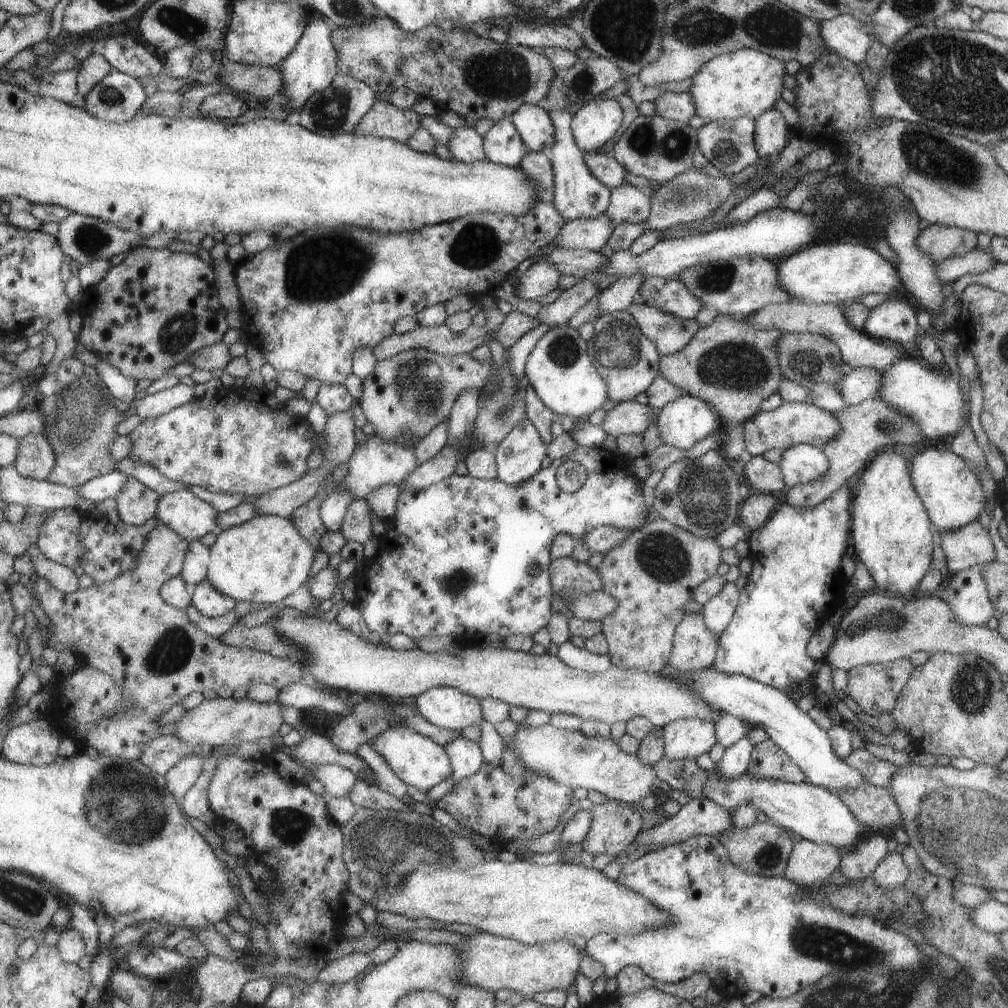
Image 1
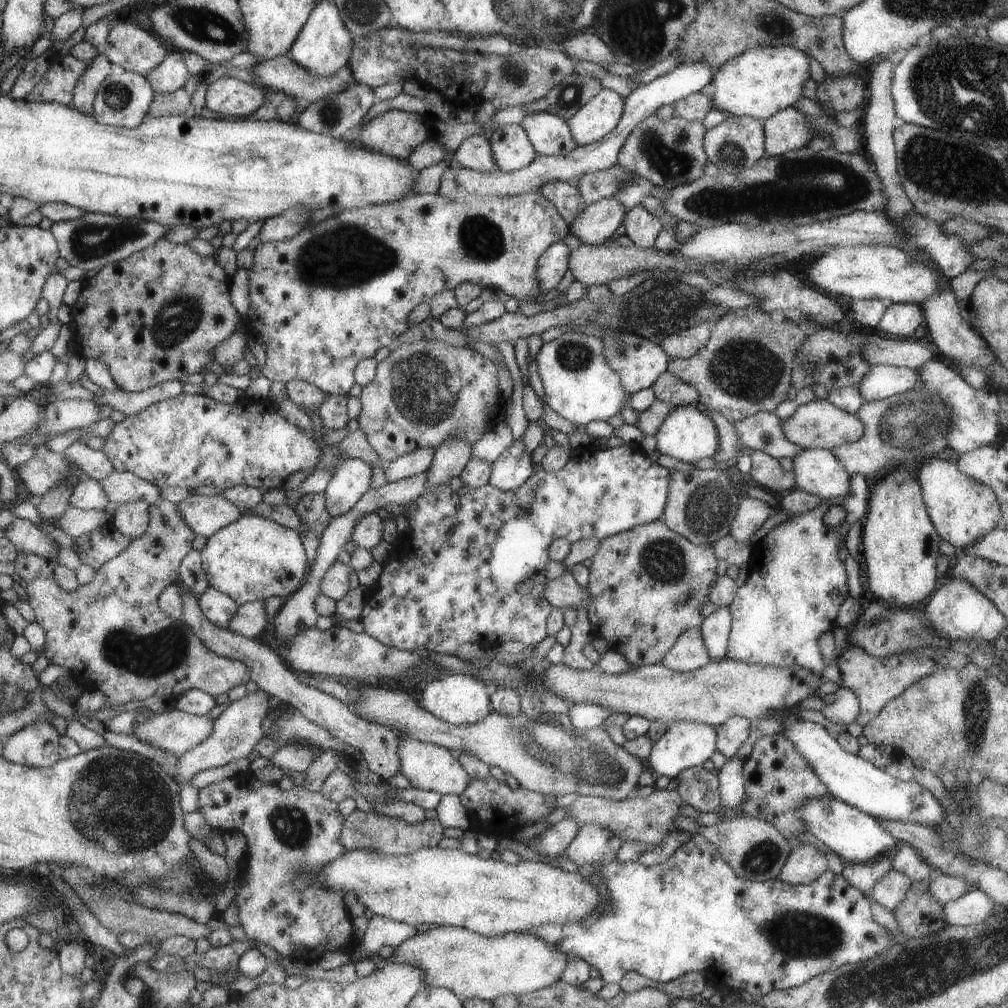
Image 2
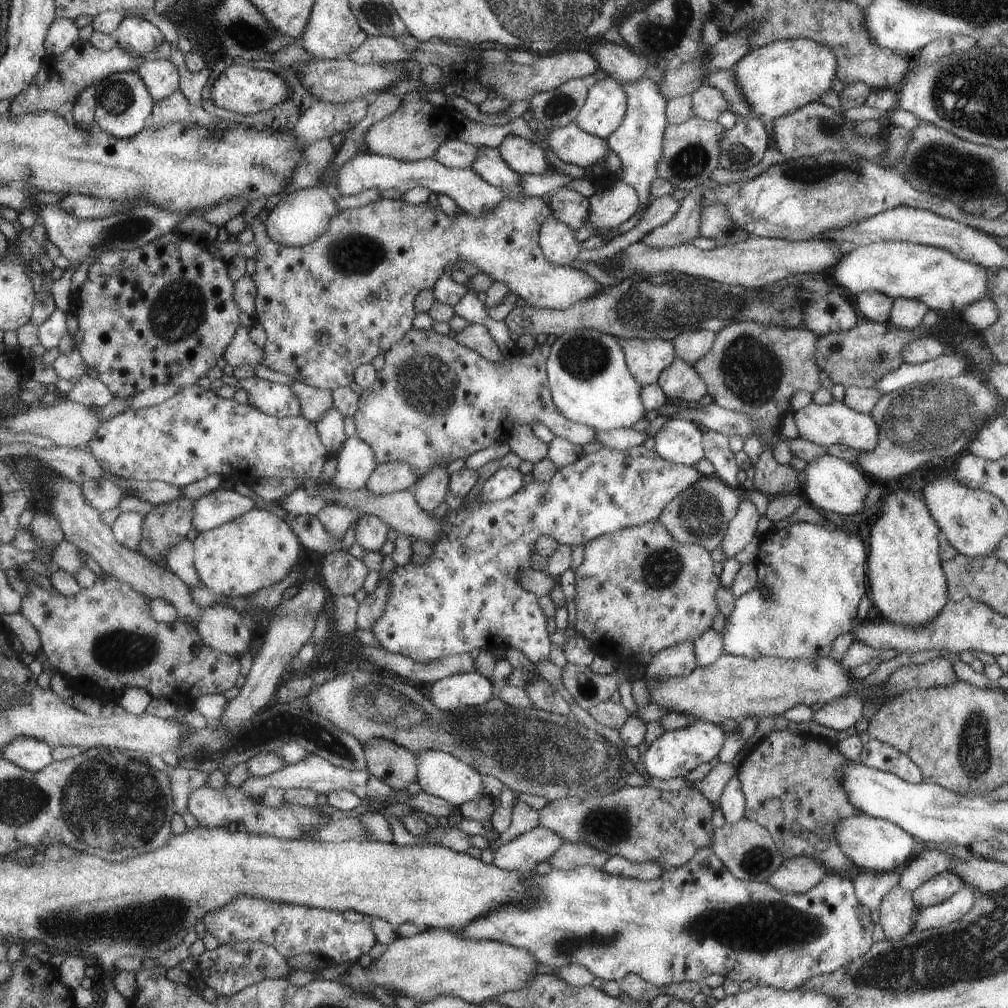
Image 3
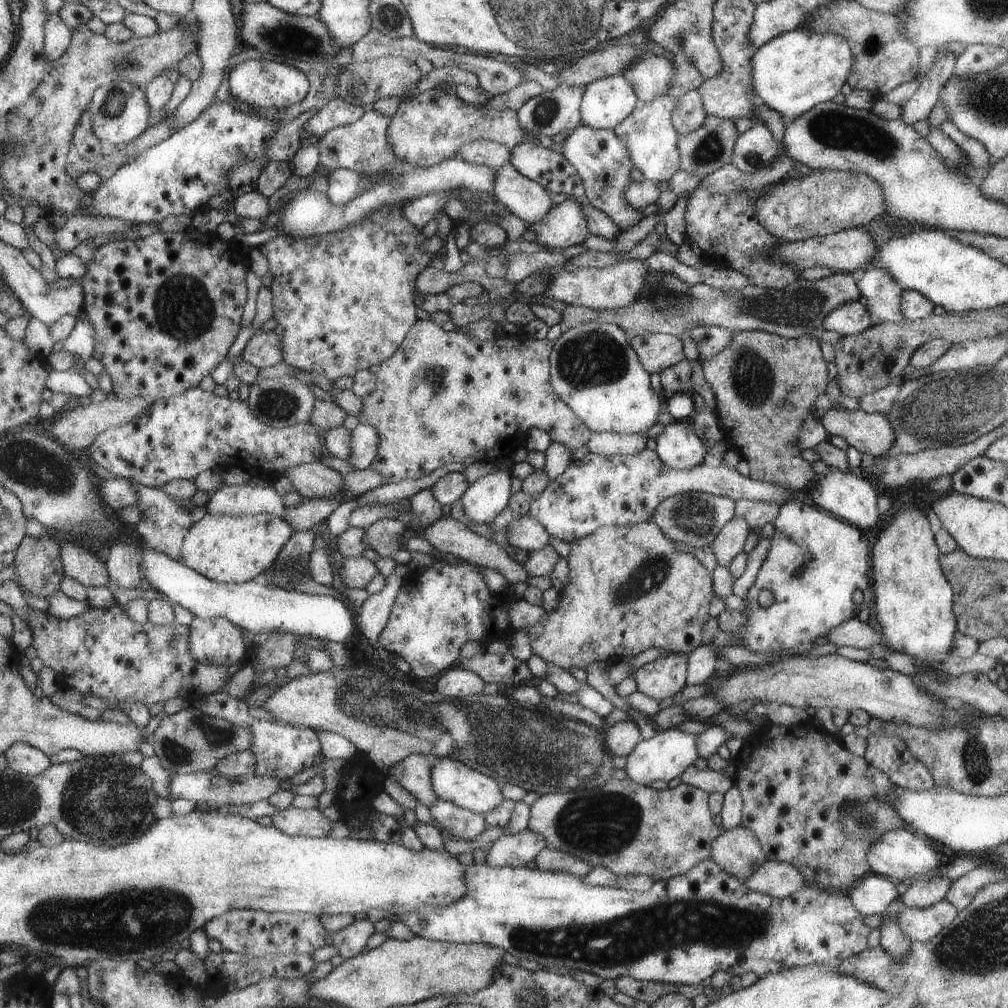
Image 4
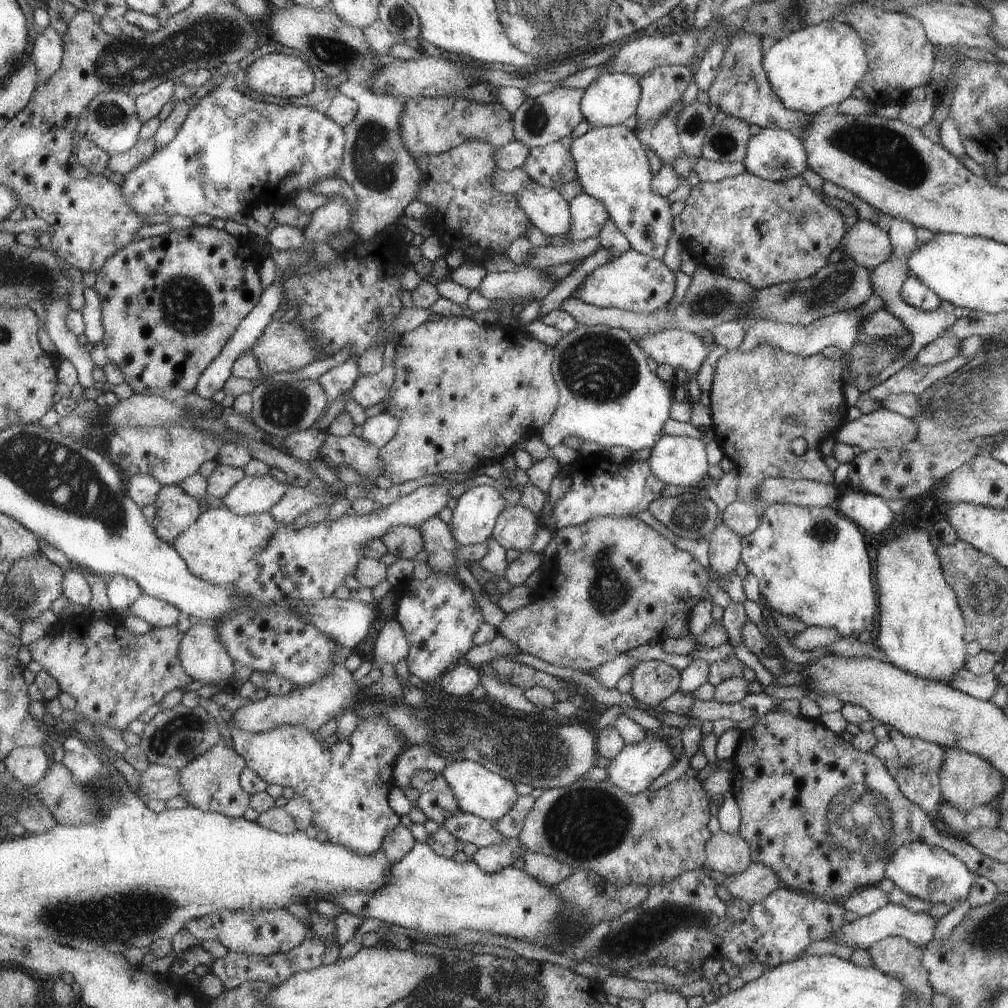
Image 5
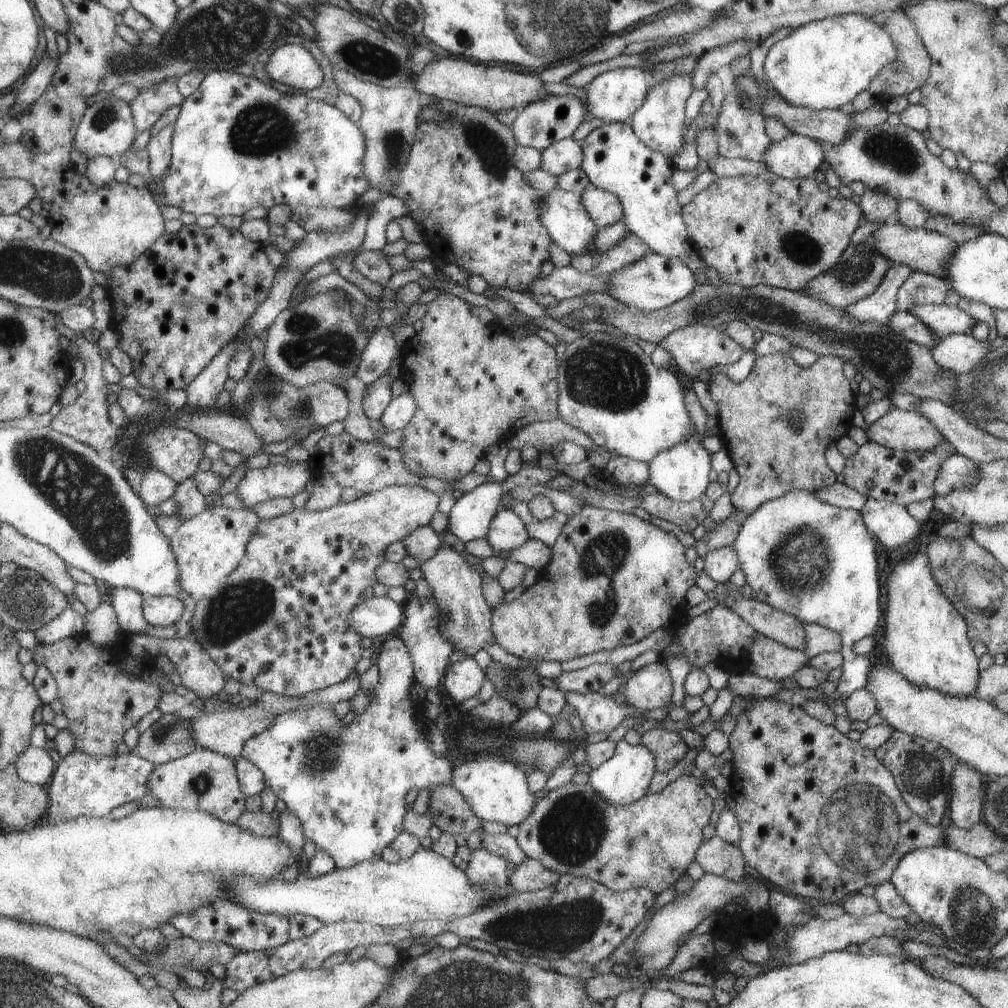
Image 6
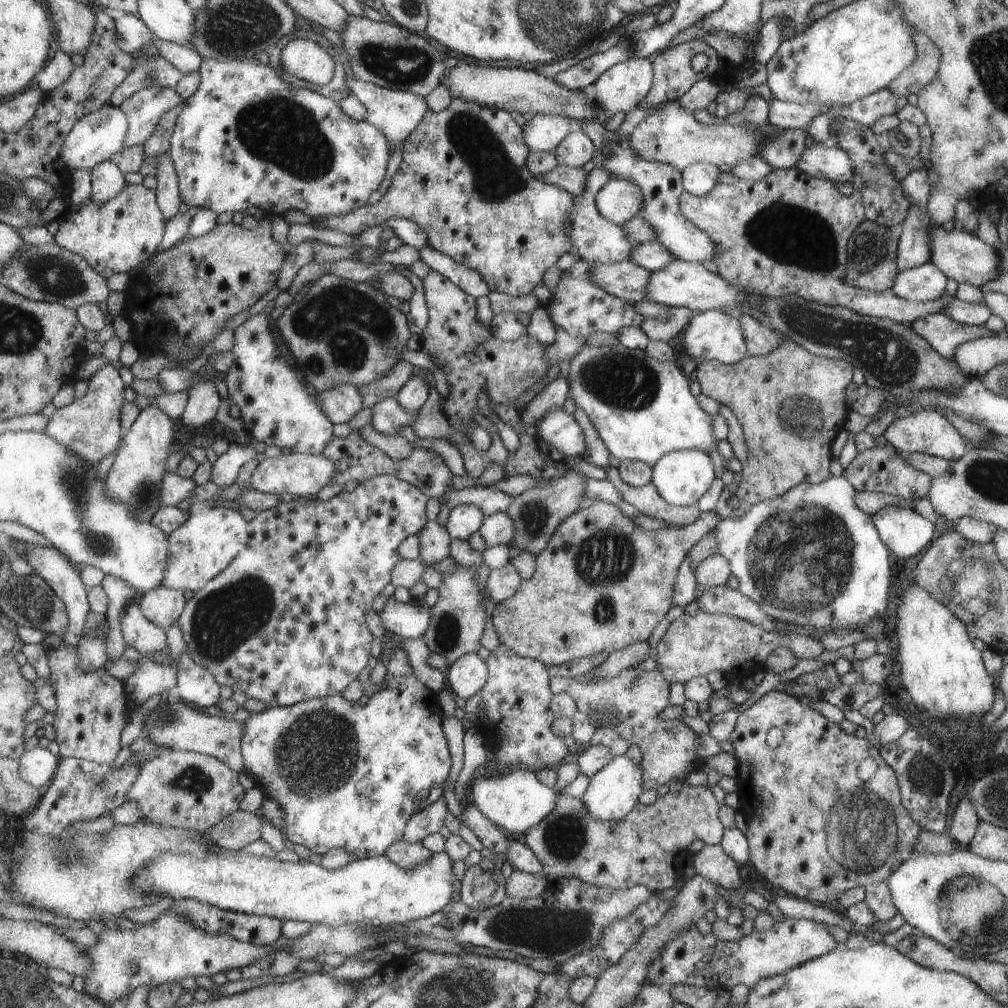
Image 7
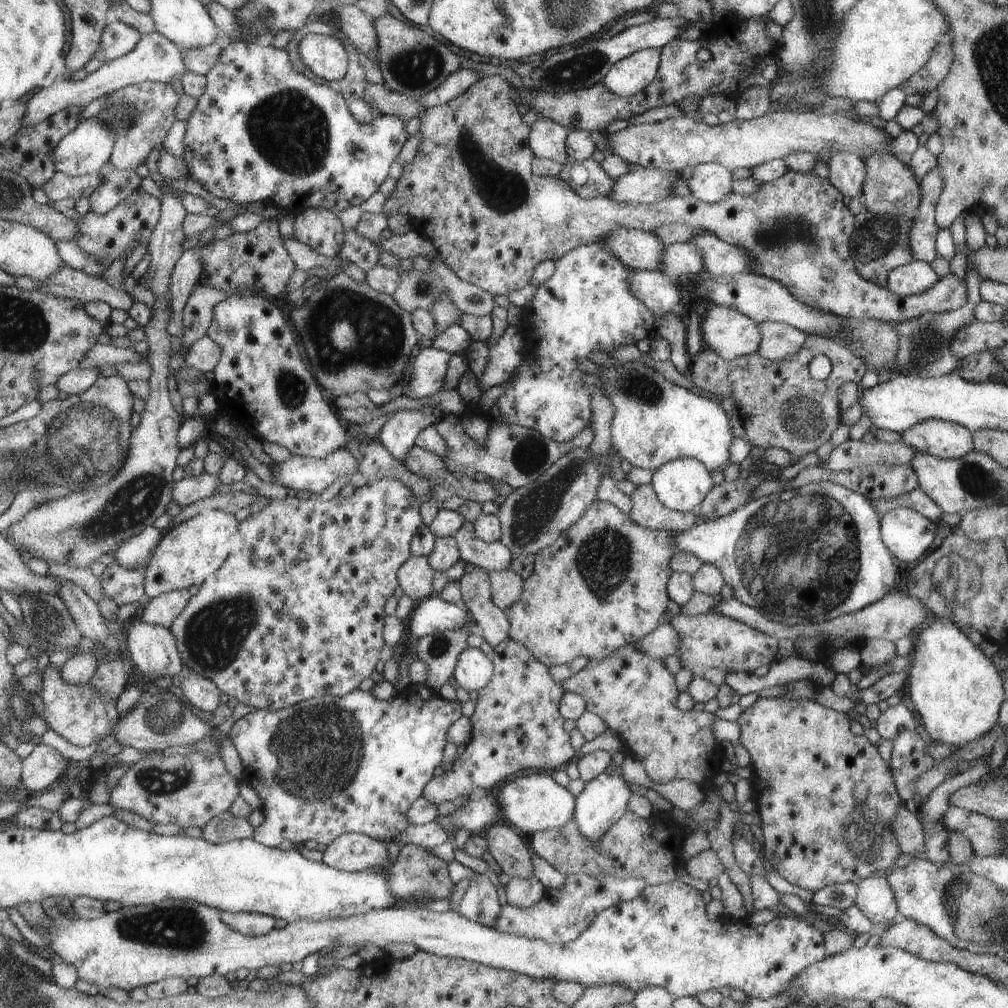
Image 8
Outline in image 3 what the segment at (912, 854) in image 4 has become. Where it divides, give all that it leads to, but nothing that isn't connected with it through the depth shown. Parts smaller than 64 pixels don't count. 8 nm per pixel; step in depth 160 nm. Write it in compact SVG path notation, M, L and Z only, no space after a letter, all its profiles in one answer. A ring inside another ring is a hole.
M855 813L838 820L834 837L846 858L855 866L873 872L893 870L911 858L911 837L895 823L865 813Z

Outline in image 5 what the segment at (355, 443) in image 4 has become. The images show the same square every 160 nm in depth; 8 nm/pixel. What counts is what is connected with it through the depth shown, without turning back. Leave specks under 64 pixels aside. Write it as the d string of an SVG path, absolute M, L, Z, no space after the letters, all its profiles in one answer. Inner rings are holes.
M383 410L378 415L366 419L361 426L361 438L376 447L385 448L397 434L399 425L400 418L392 415L389 411Z

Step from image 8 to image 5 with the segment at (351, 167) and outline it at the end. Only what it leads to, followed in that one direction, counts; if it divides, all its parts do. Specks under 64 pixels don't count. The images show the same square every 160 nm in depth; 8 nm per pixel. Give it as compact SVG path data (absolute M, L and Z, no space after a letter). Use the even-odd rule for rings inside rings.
M211 90L193 107L179 134L167 146L124 175L122 193L135 212L141 216L180 214L191 219L209 215L227 221L237 212L251 214L261 203L280 206L299 190L310 190L317 181L337 176L346 152L344 127L328 117L324 109L286 101L267 103L256 94L247 95L245 90Z

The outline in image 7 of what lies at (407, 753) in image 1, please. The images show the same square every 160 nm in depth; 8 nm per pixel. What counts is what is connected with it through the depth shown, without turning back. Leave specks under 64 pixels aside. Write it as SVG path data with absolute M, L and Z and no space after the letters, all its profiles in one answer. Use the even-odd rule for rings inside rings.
M514 768L504 773L503 776L490 778L484 771L483 776L475 780L470 797L473 804L506 834L524 834L555 810L555 802L560 794L541 784L534 771Z

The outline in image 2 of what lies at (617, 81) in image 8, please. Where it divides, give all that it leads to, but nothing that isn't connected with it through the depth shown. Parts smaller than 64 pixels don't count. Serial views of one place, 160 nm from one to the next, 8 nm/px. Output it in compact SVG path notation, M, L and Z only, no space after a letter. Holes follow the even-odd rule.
M597 91L567 120L572 140L579 146L605 137L622 118L625 100L615 91Z

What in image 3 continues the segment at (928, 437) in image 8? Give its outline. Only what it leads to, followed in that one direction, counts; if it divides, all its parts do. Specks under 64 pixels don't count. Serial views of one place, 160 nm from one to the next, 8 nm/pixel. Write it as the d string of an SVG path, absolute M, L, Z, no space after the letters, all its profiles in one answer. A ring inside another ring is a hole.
M832 400L825 405L811 402L792 412L792 418L802 439L825 448L839 444L856 451L870 451L878 444L878 427L875 426L874 419L867 413L858 413L847 408L842 402Z

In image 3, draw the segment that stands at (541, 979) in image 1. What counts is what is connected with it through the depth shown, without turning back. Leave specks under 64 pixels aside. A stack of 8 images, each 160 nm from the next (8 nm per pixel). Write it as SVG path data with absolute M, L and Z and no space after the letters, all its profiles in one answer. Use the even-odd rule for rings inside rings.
M425 928L422 933L412 937L398 936L377 962L371 962L367 970L360 968L357 963L340 982L368 995L371 994L367 986L374 983L388 992L392 989L400 995L414 998L416 1006L441 995L455 995L483 1006L498 994L525 989L534 974L537 976L537 963L525 947L491 939L468 939L451 929Z

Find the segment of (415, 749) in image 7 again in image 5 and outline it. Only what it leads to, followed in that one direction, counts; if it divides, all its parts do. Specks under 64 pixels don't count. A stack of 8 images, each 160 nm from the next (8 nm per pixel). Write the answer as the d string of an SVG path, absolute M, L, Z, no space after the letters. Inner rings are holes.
M397 618L385 622L374 642L376 664L397 664L410 653L410 642L406 630ZM374 715L368 719L361 719L355 732L344 741L338 740L332 746L326 746L323 741L318 741L315 738L316 731L310 731L305 727L296 726L279 726L279 728L272 730L268 733L255 733L253 731L243 730L242 728L229 726L231 729L231 737L234 748L239 754L243 755L248 762L248 767L251 770L257 772L257 774L263 779L269 782L269 784L278 784L283 786L290 786L295 790L295 793L304 796L311 802L311 810L313 810L313 824L315 824L317 830L326 831L329 836L329 841L346 846L351 850L354 850L357 854L368 855L377 852L382 849L384 838L386 834L391 832L396 826L401 825L401 815L397 814L391 804L389 804L389 792L391 788L395 786L395 765L400 760L400 756L408 750L409 746L406 739L399 734L399 731L391 726L391 723L383 715Z

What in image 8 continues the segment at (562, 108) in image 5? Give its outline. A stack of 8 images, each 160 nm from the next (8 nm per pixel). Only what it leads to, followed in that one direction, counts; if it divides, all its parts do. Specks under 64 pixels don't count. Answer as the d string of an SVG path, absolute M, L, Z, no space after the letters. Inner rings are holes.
M538 116L530 124L529 132L530 147L534 155L540 159L557 161L559 164L569 162L564 152L567 131L566 127L548 118Z

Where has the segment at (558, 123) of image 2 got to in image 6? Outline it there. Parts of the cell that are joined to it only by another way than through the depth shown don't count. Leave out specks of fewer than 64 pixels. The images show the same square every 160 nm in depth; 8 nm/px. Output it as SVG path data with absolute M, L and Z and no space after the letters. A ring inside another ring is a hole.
M627 121L603 123L579 143L582 148L581 170L595 188L614 194L619 199L621 220L627 232L639 237L649 251L664 257L678 257L693 251L680 206L675 200L677 191L669 181L673 167L667 158L648 149L633 134Z

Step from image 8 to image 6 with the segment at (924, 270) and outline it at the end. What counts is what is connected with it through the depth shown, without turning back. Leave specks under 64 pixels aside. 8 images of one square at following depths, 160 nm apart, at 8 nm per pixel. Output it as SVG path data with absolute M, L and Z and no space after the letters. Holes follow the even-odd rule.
M911 271L896 292L896 311L915 305L938 305L949 290L947 280L938 275Z

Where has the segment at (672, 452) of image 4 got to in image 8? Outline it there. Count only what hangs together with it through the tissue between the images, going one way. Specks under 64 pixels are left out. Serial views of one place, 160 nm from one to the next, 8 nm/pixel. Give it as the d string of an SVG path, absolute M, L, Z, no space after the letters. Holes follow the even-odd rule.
M687 457L664 462L652 471L650 483L658 501L679 512L697 510L713 486L707 466Z

